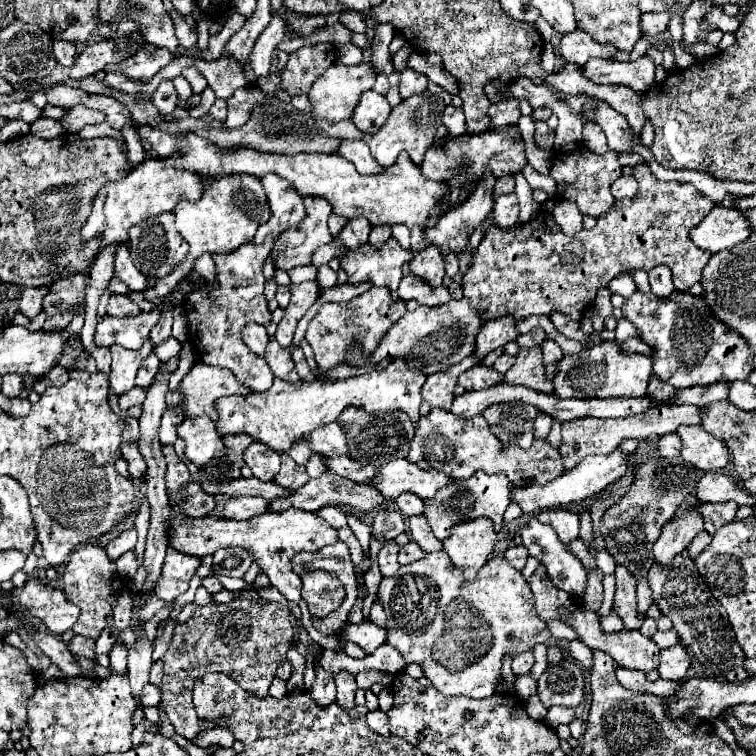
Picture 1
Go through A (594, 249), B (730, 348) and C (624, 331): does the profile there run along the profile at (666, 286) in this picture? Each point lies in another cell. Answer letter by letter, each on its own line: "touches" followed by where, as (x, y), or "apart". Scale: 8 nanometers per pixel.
A: touches (670, 272)
B: touches (662, 297)
C: apart

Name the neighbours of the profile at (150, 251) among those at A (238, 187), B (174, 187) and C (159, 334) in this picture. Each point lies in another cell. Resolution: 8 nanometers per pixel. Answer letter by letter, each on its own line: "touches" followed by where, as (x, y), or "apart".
A: touches (183, 239)
B: touches (145, 219)
C: apart

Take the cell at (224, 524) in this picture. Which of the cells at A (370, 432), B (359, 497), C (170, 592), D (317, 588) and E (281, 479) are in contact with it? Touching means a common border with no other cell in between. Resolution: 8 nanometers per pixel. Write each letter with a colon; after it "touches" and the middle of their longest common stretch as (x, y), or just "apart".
A: apart
B: touches (293, 507)
C: touches (184, 553)
D: touches (302, 586)
E: apart

